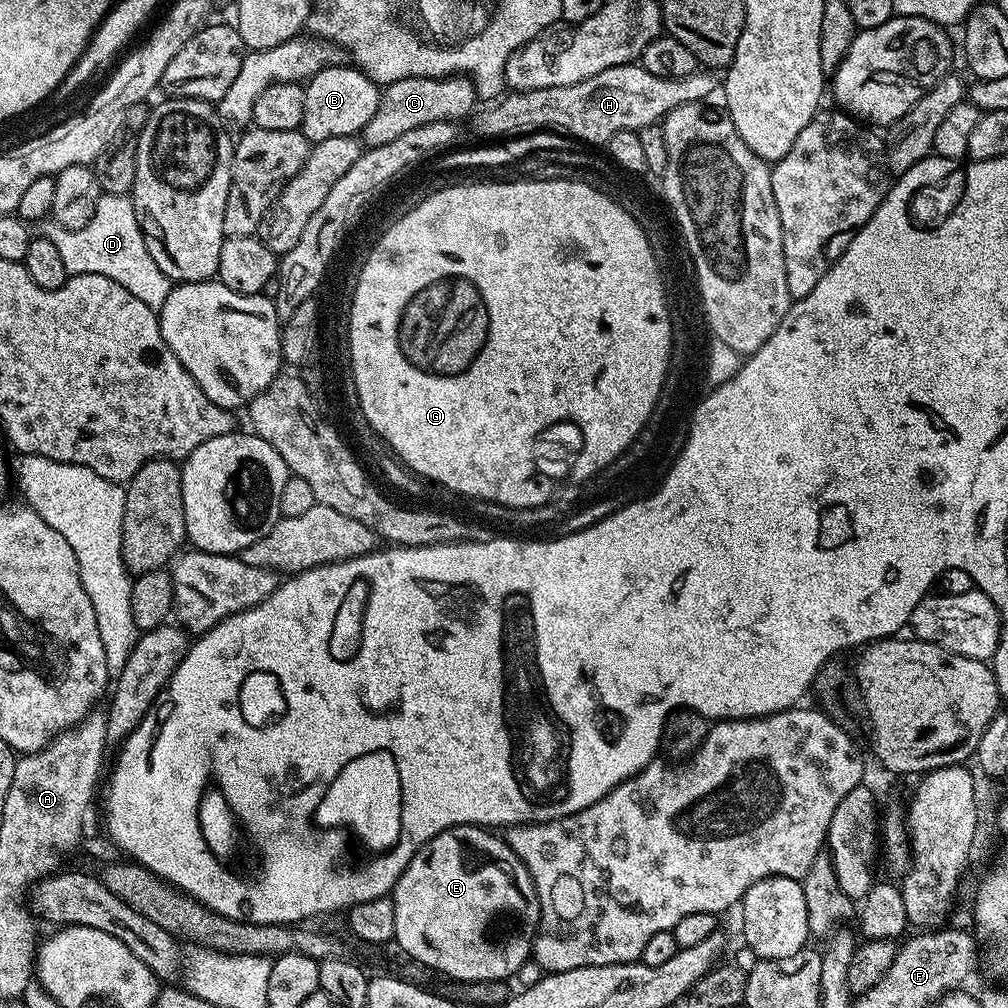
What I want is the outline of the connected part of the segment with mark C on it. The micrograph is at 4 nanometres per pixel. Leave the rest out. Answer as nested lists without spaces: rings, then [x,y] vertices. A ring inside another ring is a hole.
[[[463,74],[438,78],[402,78],[402,82],[389,84],[381,91],[378,110],[374,110],[374,118],[366,122],[362,140],[370,148],[386,146],[386,142],[394,142],[394,138],[407,134],[409,130],[418,130],[418,126],[430,126],[430,122],[463,121],[463,116],[468,118],[473,115],[477,104],[476,87]]]

